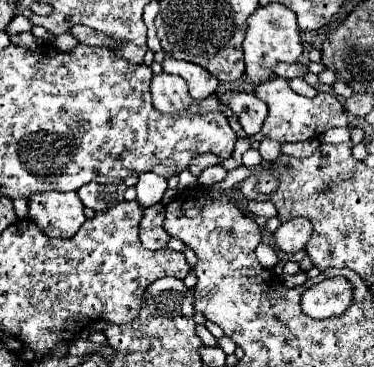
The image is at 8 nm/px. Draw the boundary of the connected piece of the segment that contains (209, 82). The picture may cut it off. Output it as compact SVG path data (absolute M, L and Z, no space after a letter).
M166 57L162 61L162 67L166 73L180 75L188 83L190 95L194 99L206 99L218 87L218 79L194 63L186 63L186 61L178 61L174 57Z

